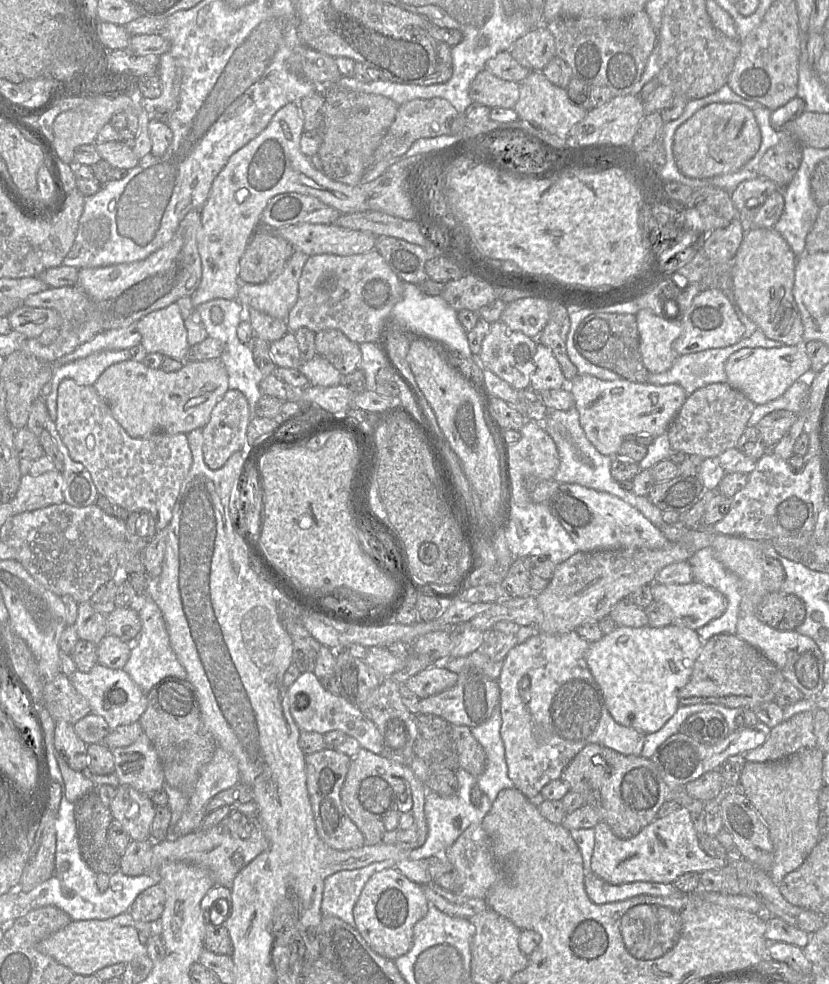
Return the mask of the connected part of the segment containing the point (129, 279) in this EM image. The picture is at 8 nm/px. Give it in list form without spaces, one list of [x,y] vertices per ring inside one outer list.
[[[189,211],[180,222],[173,238],[147,258],[105,267],[79,269],[76,286],[92,300],[100,314],[102,330],[111,330],[137,323],[142,317],[175,303],[182,297],[191,296],[198,288],[202,276],[201,258],[197,246],[197,235],[201,227],[201,211]]]

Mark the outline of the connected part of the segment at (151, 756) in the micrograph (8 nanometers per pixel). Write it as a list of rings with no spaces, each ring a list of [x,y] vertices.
[[[143,732],[135,742],[111,749],[119,784],[151,795],[164,788],[165,776],[157,751]]]

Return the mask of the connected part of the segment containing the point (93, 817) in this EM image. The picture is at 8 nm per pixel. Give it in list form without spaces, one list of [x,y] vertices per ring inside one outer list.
[[[95,790],[82,795],[74,803],[74,821],[79,850],[83,860],[96,874],[113,875],[120,870],[120,856],[110,846],[107,831],[113,821],[110,808],[105,806]]]

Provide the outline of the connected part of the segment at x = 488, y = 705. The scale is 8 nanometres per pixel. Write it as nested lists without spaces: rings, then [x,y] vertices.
[[[471,668],[458,673],[458,680],[453,687],[436,695],[420,699],[418,713],[433,714],[445,719],[451,725],[464,725],[472,728],[487,721],[499,702],[498,681],[489,678],[476,668]]]

